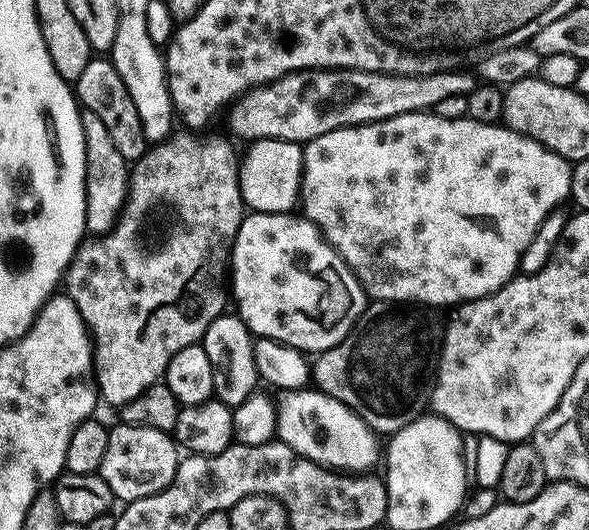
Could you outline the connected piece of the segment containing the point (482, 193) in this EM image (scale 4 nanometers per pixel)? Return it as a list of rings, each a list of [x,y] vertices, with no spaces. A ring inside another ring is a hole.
[[[437,113],[397,115],[379,123],[340,127],[324,133],[323,136],[313,136],[305,144],[302,153],[300,211],[305,218],[314,222],[323,237],[337,249],[338,256],[354,268],[354,276],[362,282],[362,288],[371,300],[429,305],[435,309],[443,309],[442,307],[449,308],[470,299],[491,295],[493,291],[500,290],[504,284],[510,282],[518,271],[518,260],[521,259],[524,249],[528,249],[540,224],[549,217],[551,211],[561,208],[561,203],[565,204],[569,200],[570,168],[571,164],[564,157],[505,125],[481,123],[469,117],[445,119]]]

